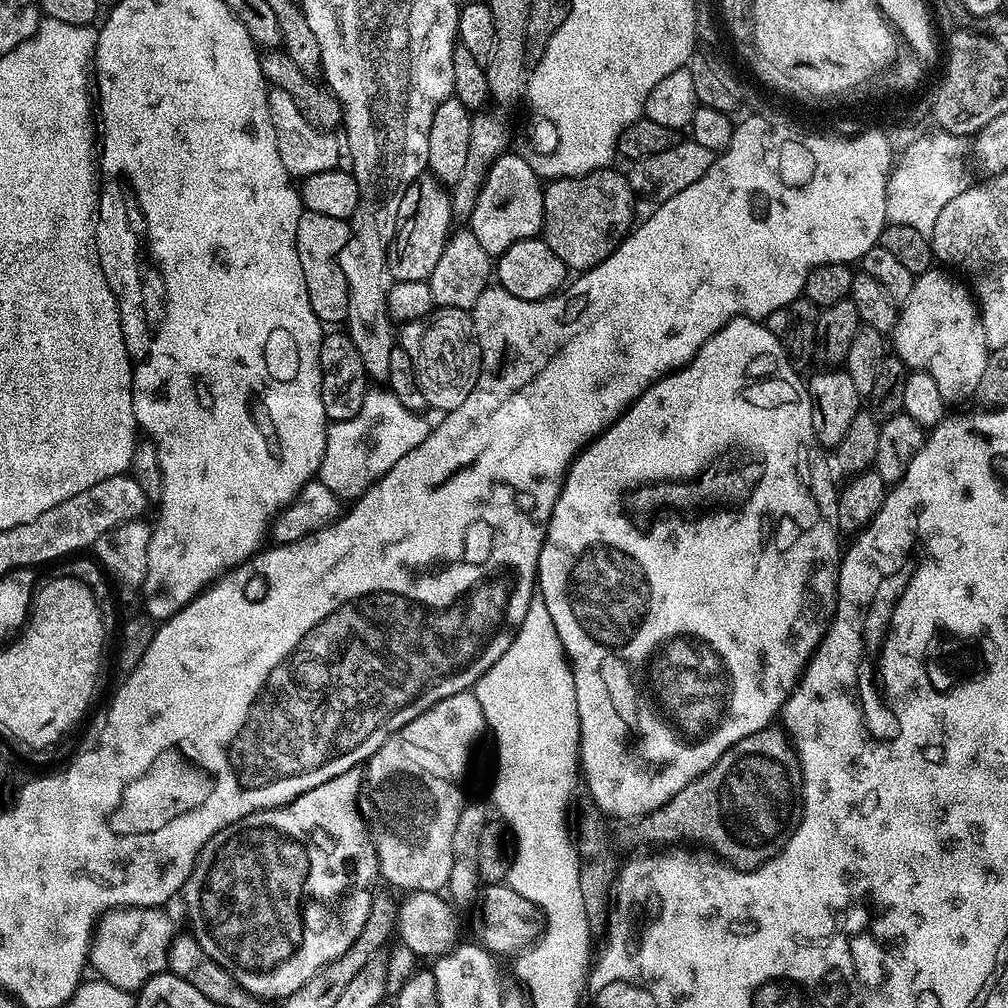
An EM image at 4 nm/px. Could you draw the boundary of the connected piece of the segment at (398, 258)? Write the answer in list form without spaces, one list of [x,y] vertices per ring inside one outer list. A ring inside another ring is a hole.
[[[425,170],[418,178],[414,178],[414,182],[410,182],[406,194],[402,194],[402,206],[398,206],[396,233],[388,251],[388,269],[393,281],[427,280],[434,266],[438,266],[438,258],[442,258],[442,250],[453,228],[449,189],[440,179]]]

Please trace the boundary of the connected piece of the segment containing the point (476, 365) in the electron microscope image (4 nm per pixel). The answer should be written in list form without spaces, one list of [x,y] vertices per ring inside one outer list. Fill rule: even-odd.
[[[437,307],[422,319],[405,321],[398,330],[398,346],[406,350],[410,357],[416,385],[427,407],[432,406],[438,412],[457,409],[476,388],[481,370],[481,350],[475,338],[472,317],[465,309]]]

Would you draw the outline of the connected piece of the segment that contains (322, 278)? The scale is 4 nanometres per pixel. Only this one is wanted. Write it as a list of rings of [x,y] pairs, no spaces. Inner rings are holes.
[[[301,211],[296,231],[298,262],[302,262],[302,275],[306,277],[306,294],[310,294],[310,310],[314,310],[314,314],[324,326],[340,326],[348,318],[350,298],[346,274],[342,274],[340,255],[345,252],[351,239],[353,235],[349,221],[330,218],[327,214]]]

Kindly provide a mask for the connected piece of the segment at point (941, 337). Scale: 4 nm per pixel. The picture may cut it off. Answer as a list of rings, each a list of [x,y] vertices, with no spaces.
[[[933,266],[917,276],[910,298],[903,300],[899,309],[896,329],[890,333],[895,355],[909,369],[930,374],[945,402],[968,400],[979,393],[990,351],[976,297],[967,283],[951,275],[955,276],[943,267]]]

